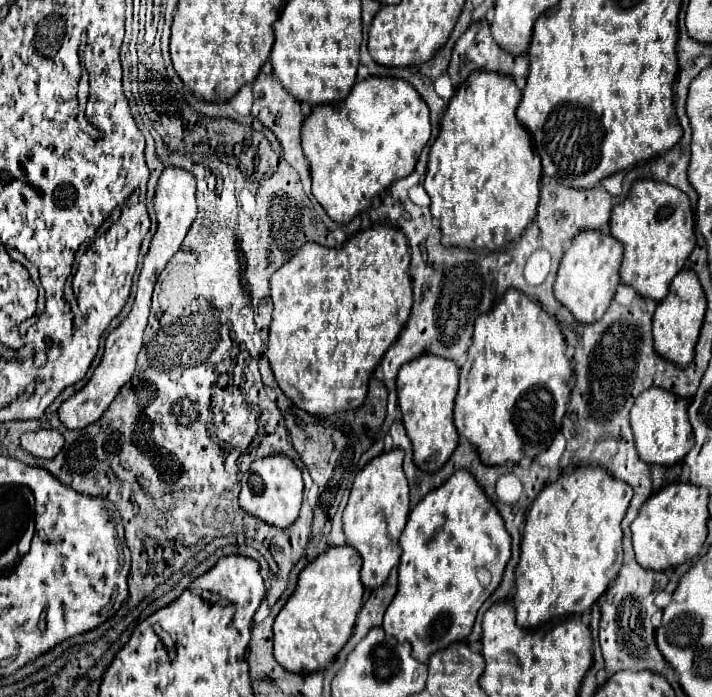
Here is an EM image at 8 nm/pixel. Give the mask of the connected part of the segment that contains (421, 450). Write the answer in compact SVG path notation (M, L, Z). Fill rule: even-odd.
M424 353L412 361L408 361L400 373L398 373L398 407L402 411L402 423L406 427L406 433L414 445L414 463L426 471L426 473L436 473L452 455L452 451L458 445L458 431L452 421L454 413L454 397L456 397L456 377L458 377L458 367L450 359L436 357L430 353Z

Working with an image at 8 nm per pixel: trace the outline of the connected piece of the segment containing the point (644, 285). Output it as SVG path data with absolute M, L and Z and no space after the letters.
M650 179L634 181L626 201L612 209L610 231L612 237L624 245L620 281L630 285L644 299L660 303L668 295L674 275L684 267L696 245L694 215L688 197L668 183Z

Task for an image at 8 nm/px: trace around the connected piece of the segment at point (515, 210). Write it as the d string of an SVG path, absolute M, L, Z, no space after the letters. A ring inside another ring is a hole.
M474 71L450 99L440 135L430 147L428 171L424 177L424 189L432 199L430 211L432 217L440 221L440 241L444 247L496 251L518 239L528 223L536 217L542 163L540 155L534 153L530 133L516 119L520 99L522 93L512 83L512 77L496 75L492 71Z

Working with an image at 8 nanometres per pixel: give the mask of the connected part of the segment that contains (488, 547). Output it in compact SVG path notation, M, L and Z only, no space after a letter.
M460 469L412 509L400 535L400 547L402 559L398 565L398 593L386 609L382 627L400 643L410 643L414 659L426 663L432 653L454 641L464 641L470 635L480 605L502 581L504 567L510 559L510 535L504 529L504 519L496 507L492 507L476 479L468 475L468 471Z

